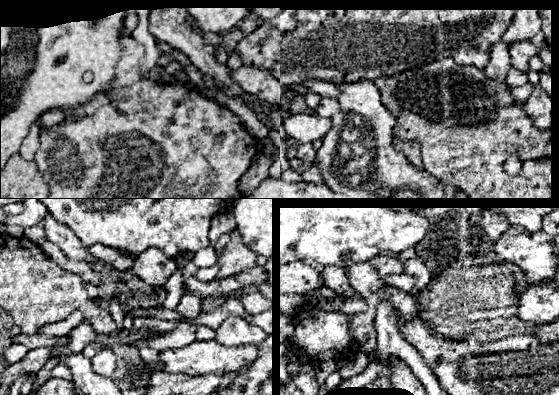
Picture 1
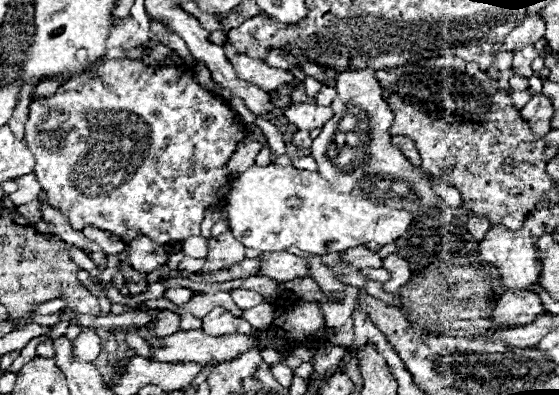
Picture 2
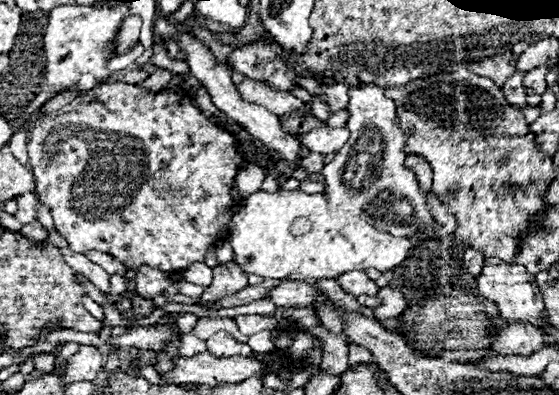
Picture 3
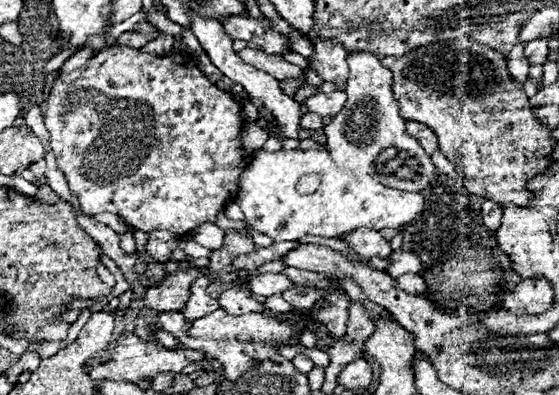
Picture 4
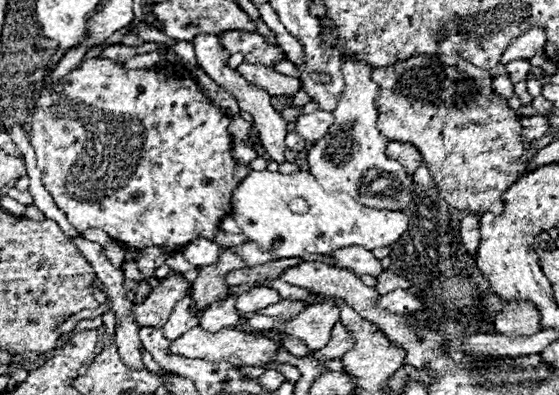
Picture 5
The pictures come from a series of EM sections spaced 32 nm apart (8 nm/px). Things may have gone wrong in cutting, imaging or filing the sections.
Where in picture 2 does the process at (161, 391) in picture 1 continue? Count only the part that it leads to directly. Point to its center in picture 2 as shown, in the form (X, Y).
(134, 373)

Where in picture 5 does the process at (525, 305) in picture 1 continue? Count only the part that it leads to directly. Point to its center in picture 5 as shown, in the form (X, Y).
(521, 319)

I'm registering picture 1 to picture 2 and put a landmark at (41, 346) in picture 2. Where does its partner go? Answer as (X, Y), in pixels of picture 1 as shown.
(57, 367)

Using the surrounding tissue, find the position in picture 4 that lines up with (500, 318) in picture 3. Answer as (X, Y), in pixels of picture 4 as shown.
(515, 269)

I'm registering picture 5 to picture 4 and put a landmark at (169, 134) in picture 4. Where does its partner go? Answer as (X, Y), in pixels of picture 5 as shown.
(159, 147)

